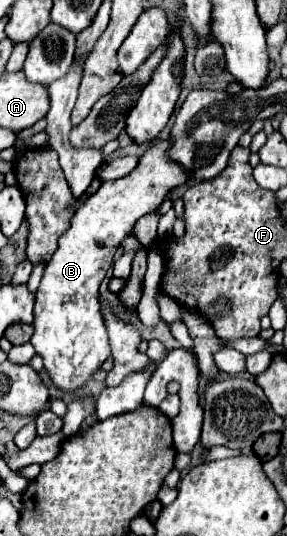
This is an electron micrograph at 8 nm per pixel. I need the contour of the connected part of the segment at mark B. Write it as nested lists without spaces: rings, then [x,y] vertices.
[[[170,141],[154,143],[140,157],[132,175],[102,183],[100,189],[78,207],[70,229],[60,237],[58,249],[44,269],[34,303],[36,331],[30,343],[44,359],[44,369],[54,387],[64,393],[82,389],[110,355],[110,339],[98,301],[98,287],[114,263],[116,249],[140,217],[158,209],[166,195],[184,185],[190,177],[188,171],[182,171],[182,167],[170,159],[168,147],[172,147]]]

